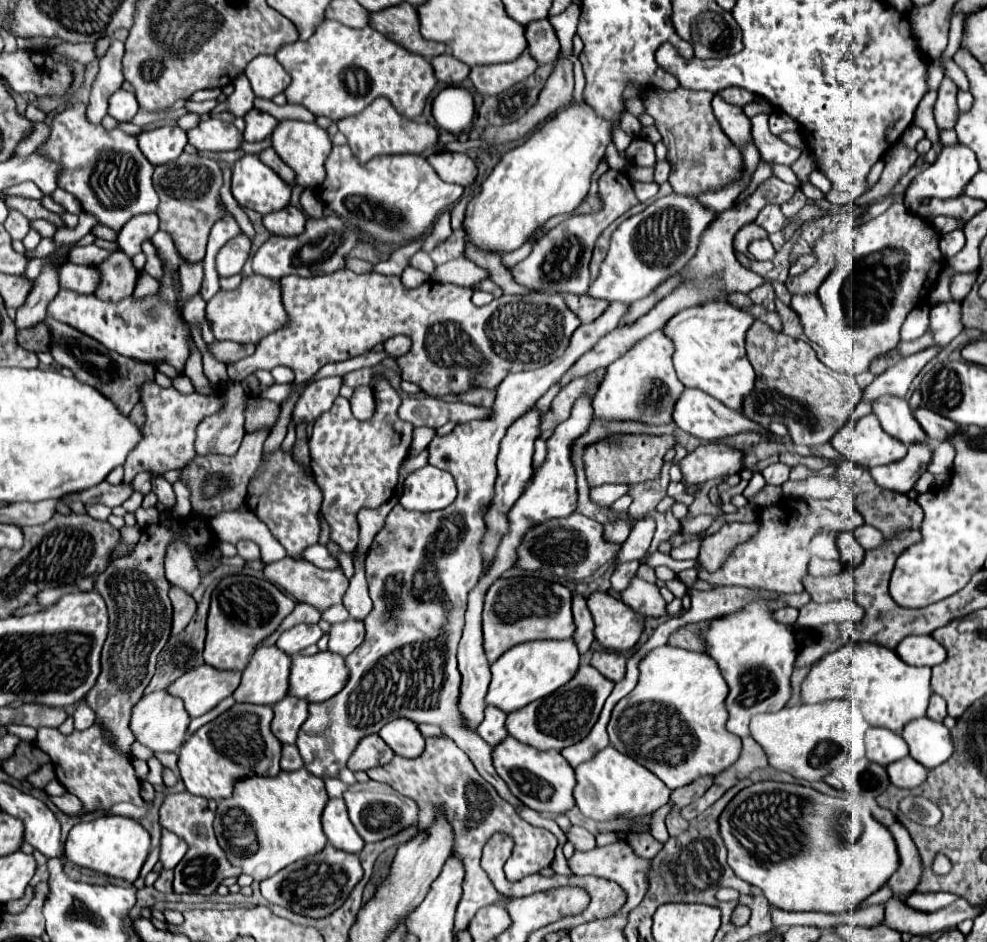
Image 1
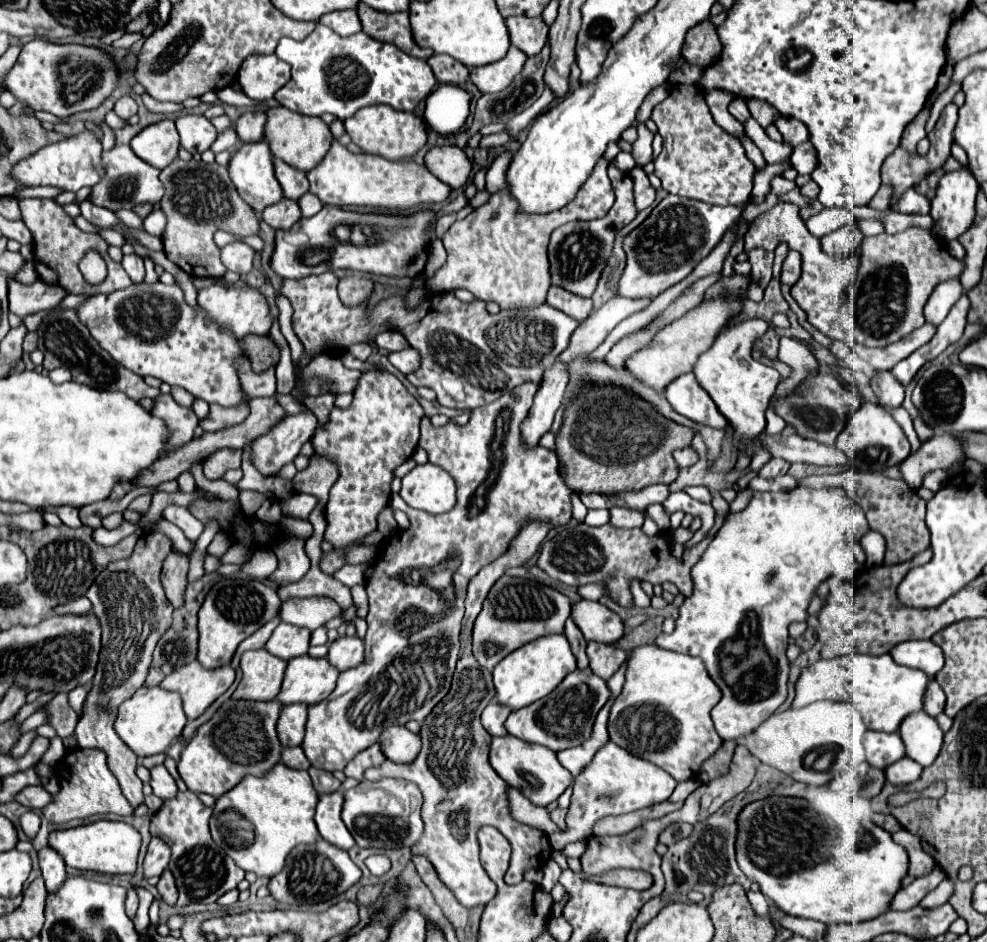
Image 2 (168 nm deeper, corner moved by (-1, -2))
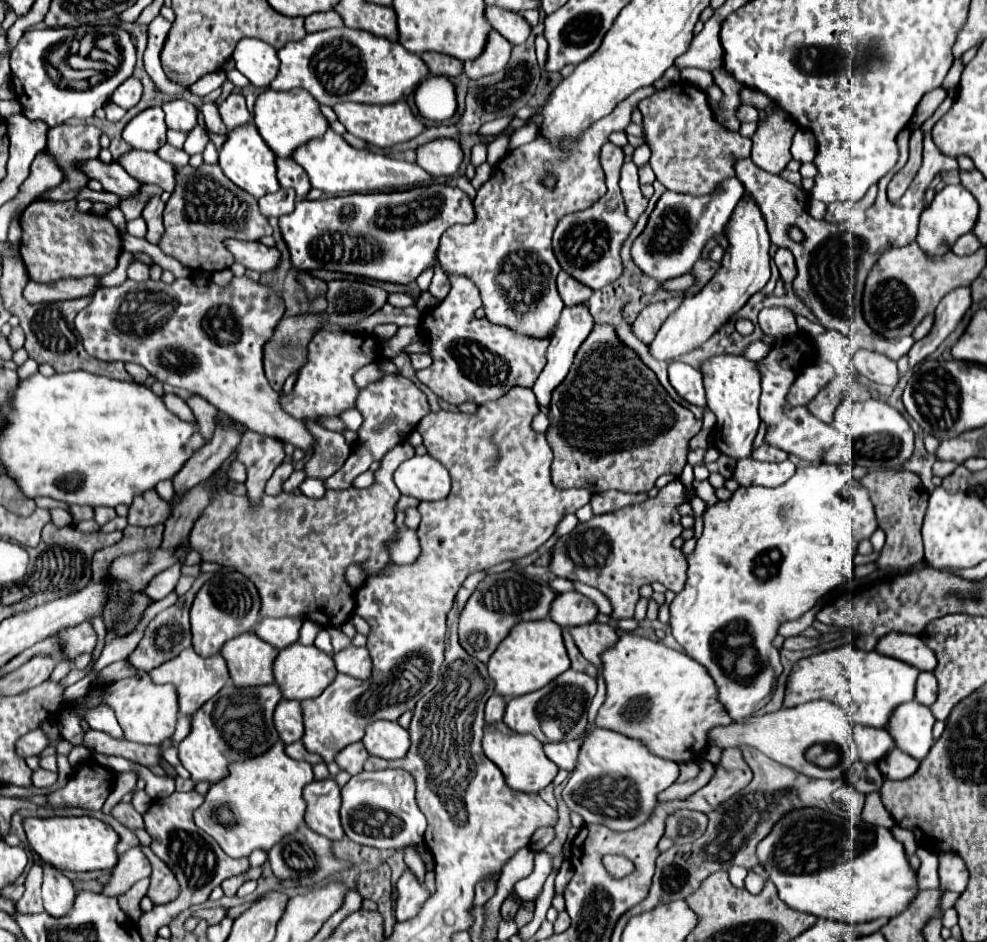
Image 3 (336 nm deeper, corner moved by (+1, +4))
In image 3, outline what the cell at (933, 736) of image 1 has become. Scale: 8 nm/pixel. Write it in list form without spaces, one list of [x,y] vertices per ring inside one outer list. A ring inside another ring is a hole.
[[[912,700],[908,704],[900,704],[898,710],[894,710],[886,728],[902,752],[910,754],[916,760],[922,760],[934,742],[934,722],[936,718],[932,716],[930,708]]]

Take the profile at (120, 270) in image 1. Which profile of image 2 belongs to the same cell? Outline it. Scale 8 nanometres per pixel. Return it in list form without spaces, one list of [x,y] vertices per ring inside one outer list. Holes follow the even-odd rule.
[[[28,198],[28,200],[18,200],[20,210],[22,210],[22,220],[26,222],[26,226],[30,228],[30,232],[34,234],[34,256],[36,256],[36,270],[40,274],[40,278],[48,284],[60,284],[62,288],[66,288],[70,294],[108,294],[108,292],[116,292],[122,288],[128,288],[132,284],[130,276],[124,272],[120,262],[114,262],[108,252],[106,252],[106,242],[98,236],[98,234],[88,234],[82,232],[80,228],[76,228],[74,220],[62,210],[60,204],[56,204],[54,200],[44,200],[44,198]],[[88,250],[96,250],[106,266],[108,266],[108,276],[102,284],[88,284],[78,268],[80,260],[84,258],[84,254]]]

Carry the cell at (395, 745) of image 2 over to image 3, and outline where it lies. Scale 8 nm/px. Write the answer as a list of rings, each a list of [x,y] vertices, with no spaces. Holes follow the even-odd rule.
[[[378,720],[366,726],[362,744],[366,744],[370,756],[394,760],[406,756],[406,750],[410,748],[410,738],[408,732],[398,722]]]

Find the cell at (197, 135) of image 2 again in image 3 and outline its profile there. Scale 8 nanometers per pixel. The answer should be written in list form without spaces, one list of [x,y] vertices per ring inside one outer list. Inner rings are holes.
[[[170,100],[162,104],[162,110],[166,114],[166,126],[172,130],[182,130],[182,132],[190,132],[196,126],[196,118],[198,112],[196,108],[186,102],[186,100]]]

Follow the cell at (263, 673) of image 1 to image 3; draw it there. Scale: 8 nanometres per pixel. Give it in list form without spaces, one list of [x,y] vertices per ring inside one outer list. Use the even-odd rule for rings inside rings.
[[[244,632],[226,642],[220,650],[228,664],[234,686],[262,686],[272,684],[272,662],[278,648],[260,640],[254,632]]]

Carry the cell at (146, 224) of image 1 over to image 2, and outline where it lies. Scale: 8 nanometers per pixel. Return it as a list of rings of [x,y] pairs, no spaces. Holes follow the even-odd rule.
[[[124,254],[122,266],[128,272],[128,276],[132,278],[132,282],[140,284],[144,280],[144,258],[142,256],[138,256],[138,254]]]

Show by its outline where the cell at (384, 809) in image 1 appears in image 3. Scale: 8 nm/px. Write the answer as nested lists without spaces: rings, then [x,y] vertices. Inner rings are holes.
[[[404,770],[362,772],[352,776],[340,790],[342,826],[350,840],[372,848],[406,848],[420,844],[426,830],[426,818],[414,800],[414,780]]]

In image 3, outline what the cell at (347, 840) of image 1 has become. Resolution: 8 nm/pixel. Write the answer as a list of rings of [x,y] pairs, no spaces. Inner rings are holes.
[[[332,778],[312,780],[304,786],[302,798],[306,800],[306,824],[330,838],[342,840],[344,830],[340,824],[340,788]]]

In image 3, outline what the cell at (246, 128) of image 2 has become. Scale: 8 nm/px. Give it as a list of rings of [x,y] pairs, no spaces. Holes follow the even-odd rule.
[[[232,92],[218,108],[220,108],[220,116],[222,116],[224,124],[228,126],[228,130],[234,130],[252,120],[252,114],[248,112],[244,96],[240,92]]]

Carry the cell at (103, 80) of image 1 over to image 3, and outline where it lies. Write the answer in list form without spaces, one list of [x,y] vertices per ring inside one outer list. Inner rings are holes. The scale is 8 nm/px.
[[[98,158],[96,160],[88,160],[82,170],[90,176],[90,178],[98,178],[104,186],[106,192],[116,194],[120,200],[128,200],[128,198],[136,198],[140,194],[140,182],[136,182],[136,178],[132,178],[122,166],[108,166],[102,164]]]

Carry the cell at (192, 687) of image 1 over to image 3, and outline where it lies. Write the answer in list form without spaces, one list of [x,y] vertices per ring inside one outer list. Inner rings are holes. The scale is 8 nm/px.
[[[192,648],[182,650],[182,654],[178,654],[176,658],[164,662],[162,666],[154,668],[150,672],[152,680],[156,684],[172,684],[178,690],[178,706],[180,706],[180,714],[182,716],[192,716],[204,702],[208,702],[216,692],[220,692],[220,688],[228,682],[228,668],[226,662],[220,654],[214,654],[210,658],[202,658],[198,656]]]

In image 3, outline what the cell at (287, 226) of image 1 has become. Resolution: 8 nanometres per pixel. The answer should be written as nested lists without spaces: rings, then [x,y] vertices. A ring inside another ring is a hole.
[[[280,188],[280,190],[274,192],[274,194],[262,196],[258,202],[260,202],[260,212],[262,212],[264,216],[268,216],[268,218],[272,218],[272,216],[280,218],[280,216],[290,214],[290,212],[294,210],[296,194],[294,194],[294,190],[284,190],[284,188]]]

